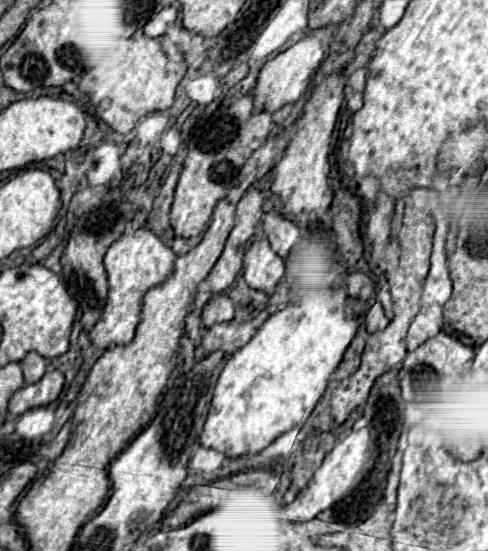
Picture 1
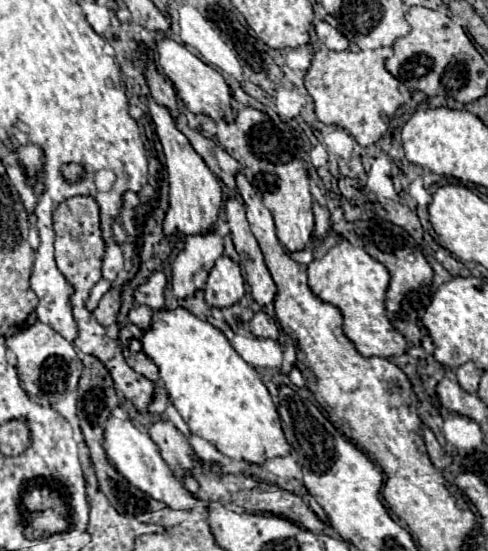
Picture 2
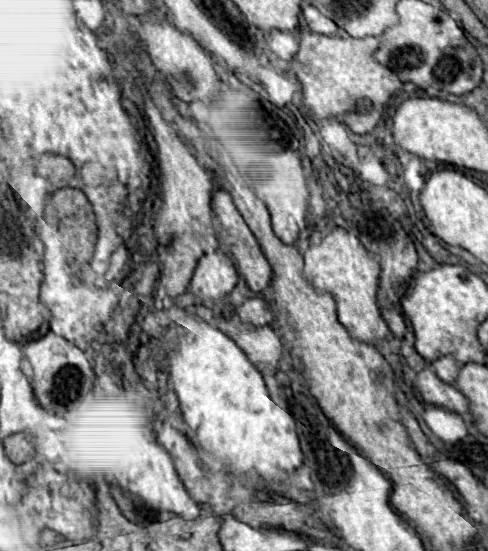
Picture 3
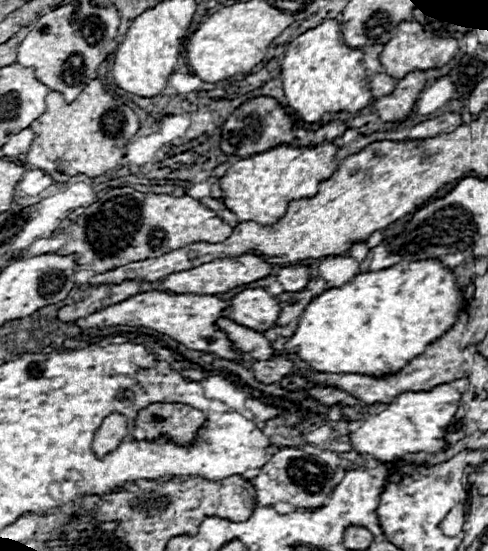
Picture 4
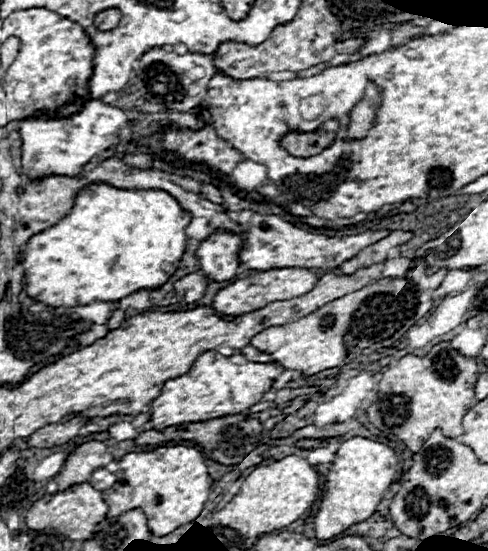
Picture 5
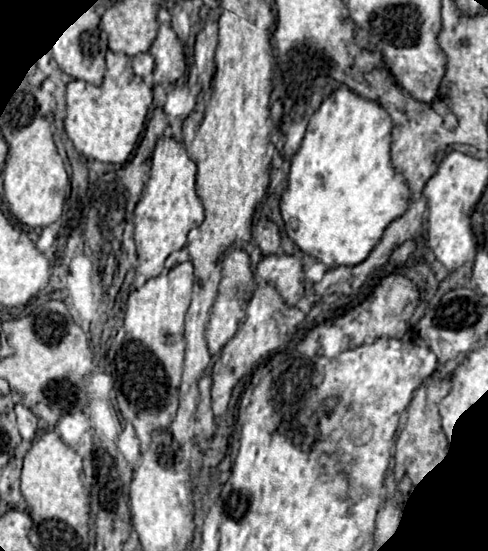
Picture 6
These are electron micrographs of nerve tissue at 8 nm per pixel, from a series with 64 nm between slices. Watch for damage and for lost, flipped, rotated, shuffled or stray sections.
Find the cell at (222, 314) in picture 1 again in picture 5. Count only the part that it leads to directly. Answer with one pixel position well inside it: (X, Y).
(188, 289)

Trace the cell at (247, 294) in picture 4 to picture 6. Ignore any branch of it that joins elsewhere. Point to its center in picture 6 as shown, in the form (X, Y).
(286, 271)

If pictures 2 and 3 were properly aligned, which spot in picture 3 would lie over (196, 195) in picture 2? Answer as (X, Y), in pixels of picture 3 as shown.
(187, 186)

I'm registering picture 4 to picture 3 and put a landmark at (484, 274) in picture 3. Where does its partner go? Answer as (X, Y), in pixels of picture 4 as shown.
(300, 26)

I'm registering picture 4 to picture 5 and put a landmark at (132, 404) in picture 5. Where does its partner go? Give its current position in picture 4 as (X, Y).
(350, 166)

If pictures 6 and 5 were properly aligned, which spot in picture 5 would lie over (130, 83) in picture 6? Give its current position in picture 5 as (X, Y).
(126, 480)

